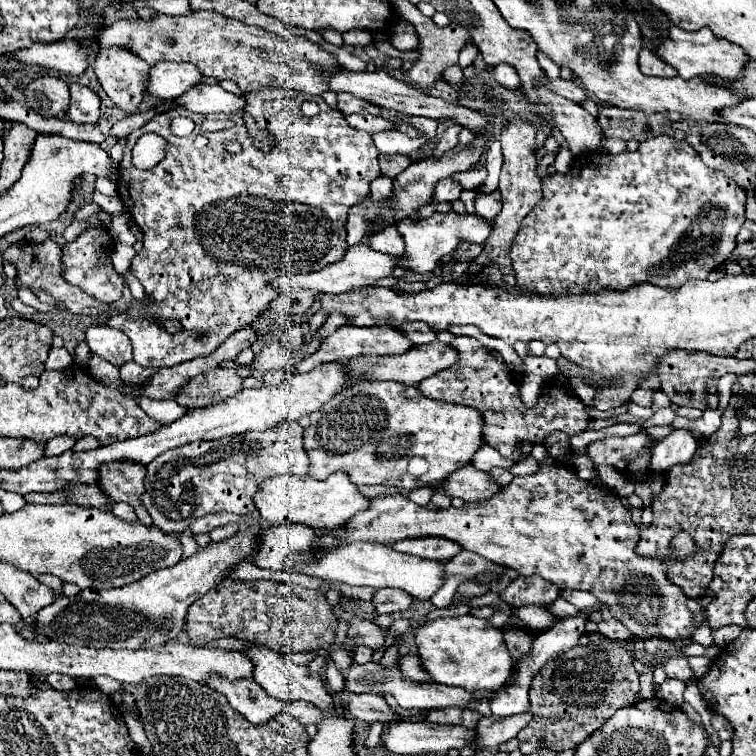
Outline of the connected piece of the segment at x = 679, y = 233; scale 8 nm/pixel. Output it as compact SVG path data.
M672 137L644 141L636 153L582 153L574 159L568 173L546 177L542 181L542 193L542 201L522 221L510 249L516 285L540 295L552 291L600 291L602 287L626 291L640 283L680 289L688 279L706 279L710 271L720 267L732 255L736 235L746 219L746 191L732 183L724 173L704 165L692 145Z

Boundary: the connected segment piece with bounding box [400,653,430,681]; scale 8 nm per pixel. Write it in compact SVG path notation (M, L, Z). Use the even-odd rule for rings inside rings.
M408 653L406 657L402 657L400 661L400 669L404 671L404 675L408 675L410 679L416 679L416 681L430 681L424 671L420 671L420 659L416 659L416 655Z

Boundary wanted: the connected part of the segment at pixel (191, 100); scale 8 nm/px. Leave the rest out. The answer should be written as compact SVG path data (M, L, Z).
M206 85L194 87L184 95L184 99L176 99L176 105L192 111L192 113L202 113L202 115L212 115L212 113L240 113L248 115L244 111L246 99L232 95L224 91L220 85Z

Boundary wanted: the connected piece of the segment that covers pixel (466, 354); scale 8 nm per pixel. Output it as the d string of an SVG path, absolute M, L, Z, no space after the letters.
M468 335L450 337L450 341L446 343L452 343L452 347L460 351L460 359L452 367L420 381L418 389L430 399L442 399L448 403L478 409L484 417L484 439L488 445L498 449L502 457L510 457L518 441L542 443L544 437L552 431L576 435L588 427L590 417L586 415L586 405L576 395L570 395L556 385L548 385L542 389L540 403L536 403L534 409L526 409L518 395L518 383L512 377L510 369L502 363L502 359L490 357L488 349Z

